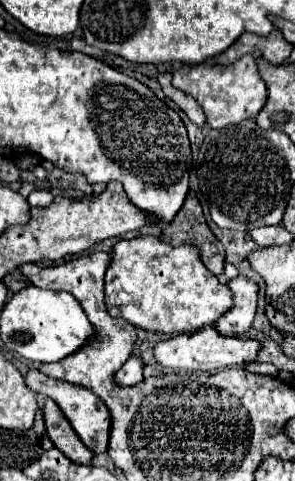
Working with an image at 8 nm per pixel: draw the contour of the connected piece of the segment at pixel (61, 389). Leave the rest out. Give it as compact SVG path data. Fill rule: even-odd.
M30 369L28 371L26 383L36 393L46 395L46 397L50 397L50 399L54 399L58 403L58 407L64 411L66 419L70 421L70 425L74 427L78 437L84 441L84 445L92 453L106 453L108 451L108 443L110 443L110 411L108 411L106 403L102 403L100 397L96 397L86 387L80 387L80 385L74 385L74 383L68 383L68 381L60 381L60 379L48 377L48 375L40 373L38 369Z

